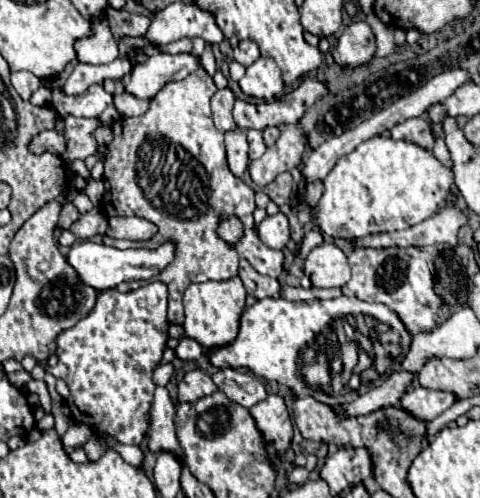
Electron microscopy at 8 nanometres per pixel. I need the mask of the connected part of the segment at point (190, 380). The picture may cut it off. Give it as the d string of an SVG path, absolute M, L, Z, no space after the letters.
M201 370L187 372L183 376L183 380L179 382L179 402L195 402L195 400L209 396L213 392L217 392L217 386Z

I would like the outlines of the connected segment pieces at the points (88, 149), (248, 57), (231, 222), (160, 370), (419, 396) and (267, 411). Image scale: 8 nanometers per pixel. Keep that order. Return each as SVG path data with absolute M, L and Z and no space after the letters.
M67 116L65 118L65 142L67 142L67 146L65 146L65 154L61 154L61 158L65 158L65 162L73 162L73 160L85 160L91 154L97 154L97 142L93 138L93 130L97 126L103 126L103 124L99 124L97 118L75 120L73 116Z
M253 40L239 42L237 48L233 50L233 58L243 66L251 66L259 58L259 46Z
M229 218L221 224L221 236L227 238L227 240L237 240L239 234L241 234L241 224L235 220L235 218Z
M161 364L161 366L157 366L157 370L153 372L153 382L159 384L159 386L167 386L171 374L173 374L173 366L171 366L171 364Z
M409 388L399 402L395 404L399 410L413 414L417 420L431 422L443 410L447 410L455 402L455 394L441 392L441 390L427 390L427 388Z
M267 394L265 400L251 408L251 416L257 422L257 428L263 432L265 442L271 442L267 446L271 458L283 456L289 450L293 436L293 420L287 412L285 400L279 394Z

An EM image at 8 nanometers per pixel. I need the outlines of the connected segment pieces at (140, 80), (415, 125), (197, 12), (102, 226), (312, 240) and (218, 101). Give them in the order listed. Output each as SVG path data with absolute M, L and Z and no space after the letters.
M191 52L185 54L153 54L145 62L137 64L125 78L125 90L137 98L153 98L163 84L173 80L183 80L193 70L201 66L201 58Z
M409 118L403 124L397 124L391 130L391 136L395 140L407 140L407 142L417 142L417 146L425 146L425 150L433 150L433 134L431 134L431 124L423 118Z
M173 2L157 12L143 36L153 48L195 36L201 36L205 42L211 44L221 44L225 40L223 32L215 24L215 18L209 12L203 12L197 4L183 2Z
M93 208L93 210L81 214L79 220L75 220L71 224L69 230L77 236L77 240L89 240L97 234L101 236L107 232L107 216L101 208Z
M313 228L311 232L307 232L305 236L303 236L303 244L299 246L299 250L297 250L297 256L301 258L301 260L305 260L307 258L307 254L315 248L315 246L319 246L323 242L323 236L321 236L321 232L317 230L317 228Z
M223 88L223 90L217 90L211 98L211 110L213 110L213 120L215 120L215 126L221 130L221 132L227 132L227 130L235 130L235 122L233 122L233 116L231 116L231 110L233 110L233 102L235 102L235 96L229 88Z

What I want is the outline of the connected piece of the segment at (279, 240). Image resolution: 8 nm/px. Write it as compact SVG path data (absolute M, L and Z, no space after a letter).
M285 214L267 216L259 226L259 238L273 250L283 250L289 242L289 222Z

